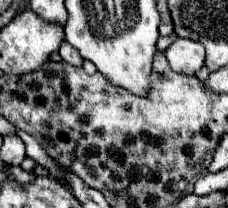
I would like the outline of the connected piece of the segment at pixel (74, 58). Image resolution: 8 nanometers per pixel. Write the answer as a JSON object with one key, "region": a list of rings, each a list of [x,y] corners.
{"region":[[[63,42],[63,44],[61,44],[59,54],[61,54],[61,58],[63,58],[67,64],[71,64],[71,66],[81,66],[81,64],[83,64],[81,54],[79,54],[73,46],[69,46],[67,42]]]}

